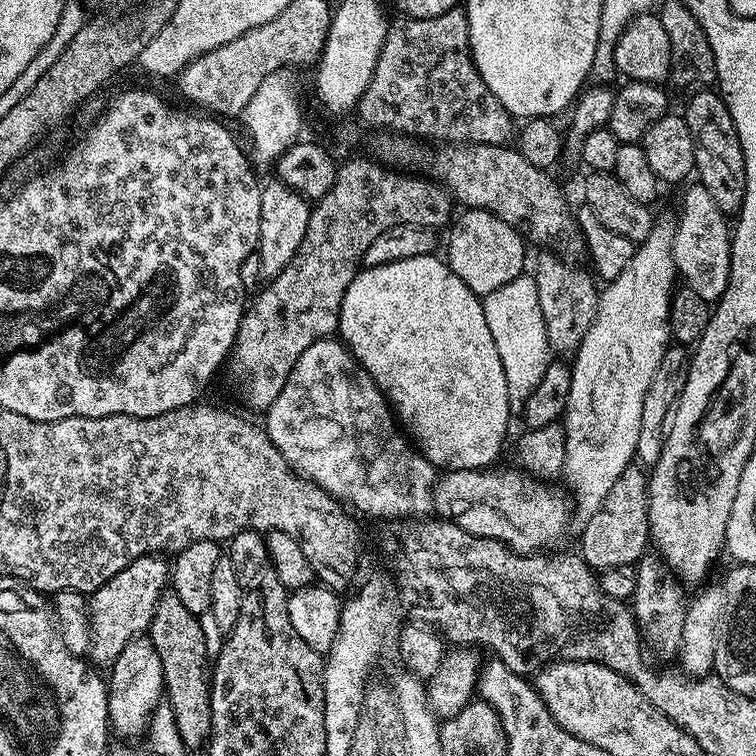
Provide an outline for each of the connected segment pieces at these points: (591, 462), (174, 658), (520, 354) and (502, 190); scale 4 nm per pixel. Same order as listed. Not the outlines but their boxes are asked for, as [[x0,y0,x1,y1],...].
[[562,219,678,526],[147,590,212,750],[482,274,550,406],[431,144,585,258]]

